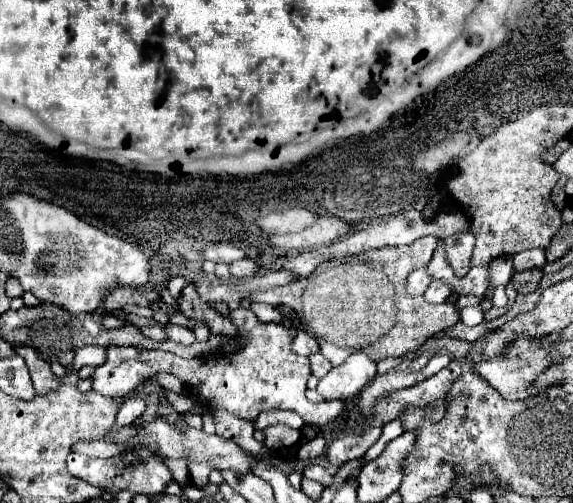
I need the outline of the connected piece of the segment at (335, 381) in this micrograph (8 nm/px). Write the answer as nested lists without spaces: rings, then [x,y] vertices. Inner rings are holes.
[[[353,353],[343,365],[333,367],[317,385],[323,399],[349,399],[355,397],[377,375],[375,361],[365,353]]]

